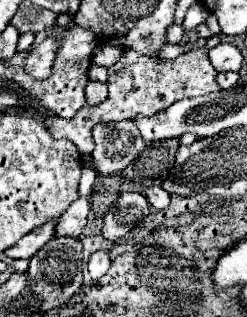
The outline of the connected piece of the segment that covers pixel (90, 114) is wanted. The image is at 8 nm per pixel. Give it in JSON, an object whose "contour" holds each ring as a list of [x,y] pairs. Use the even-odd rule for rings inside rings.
{"contour":[[[194,48],[174,60],[156,62],[148,56],[136,54],[134,50],[126,50],[120,60],[108,68],[108,100],[98,106],[84,106],[72,120],[62,120],[56,116],[48,116],[46,124],[54,138],[72,140],[82,156],[88,156],[94,150],[92,126],[96,122],[114,122],[114,120],[134,120],[138,114],[154,116],[156,112],[166,110],[180,98],[196,98],[210,92],[218,92],[220,86],[216,82],[216,70],[208,60],[208,48]]]}

